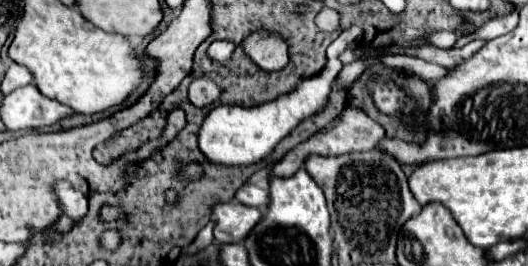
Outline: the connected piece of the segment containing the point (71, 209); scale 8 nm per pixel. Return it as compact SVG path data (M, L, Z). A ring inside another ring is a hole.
M55 181L53 183L53 193L57 197L57 203L63 211L63 215L67 215L73 221L79 221L85 213L87 213L87 197L73 189L71 183L67 181Z

